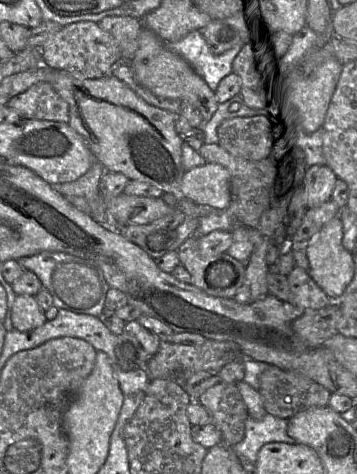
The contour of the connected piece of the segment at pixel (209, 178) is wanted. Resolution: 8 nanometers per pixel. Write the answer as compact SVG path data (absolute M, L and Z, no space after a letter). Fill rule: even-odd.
M205 162L185 171L180 196L216 210L228 209L231 201L228 169L218 163Z

